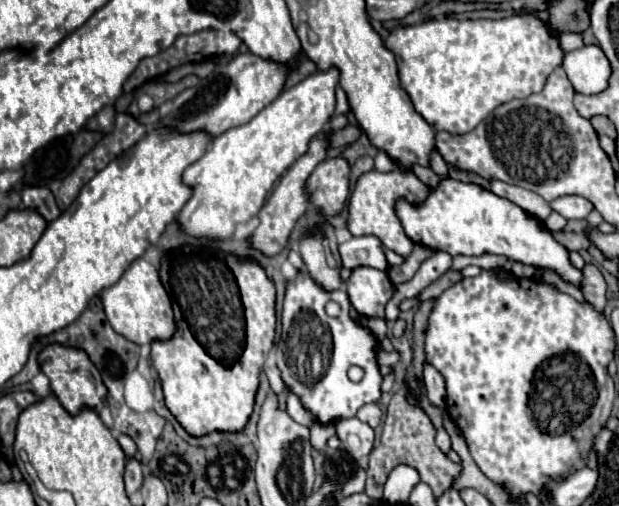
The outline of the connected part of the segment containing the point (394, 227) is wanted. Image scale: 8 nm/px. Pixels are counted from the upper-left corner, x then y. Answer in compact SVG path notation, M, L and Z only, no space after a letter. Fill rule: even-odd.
M367 171L359 177L355 191L349 199L349 217L347 217L347 229L351 235L375 235L383 247L393 249L401 257L409 255L413 249L413 241L405 235L401 221L395 215L395 201L399 197L409 197L409 201L423 201L429 193L429 187L419 181L411 171L391 171L391 173L379 173L379 171Z

